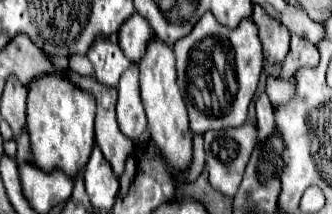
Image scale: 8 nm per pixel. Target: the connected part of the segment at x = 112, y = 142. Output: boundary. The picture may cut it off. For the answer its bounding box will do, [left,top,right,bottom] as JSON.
[65,71,135,177]

